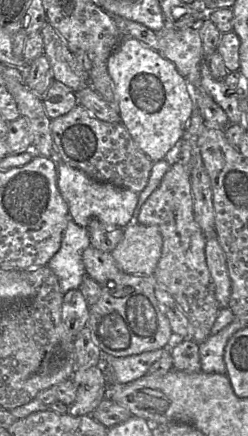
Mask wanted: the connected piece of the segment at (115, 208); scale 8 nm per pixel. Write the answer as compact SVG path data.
M64 162L57 163L57 184L68 205L71 219L78 225L87 227L93 218L106 225L115 225L120 228L125 228L131 222L139 193L97 181L83 171Z

